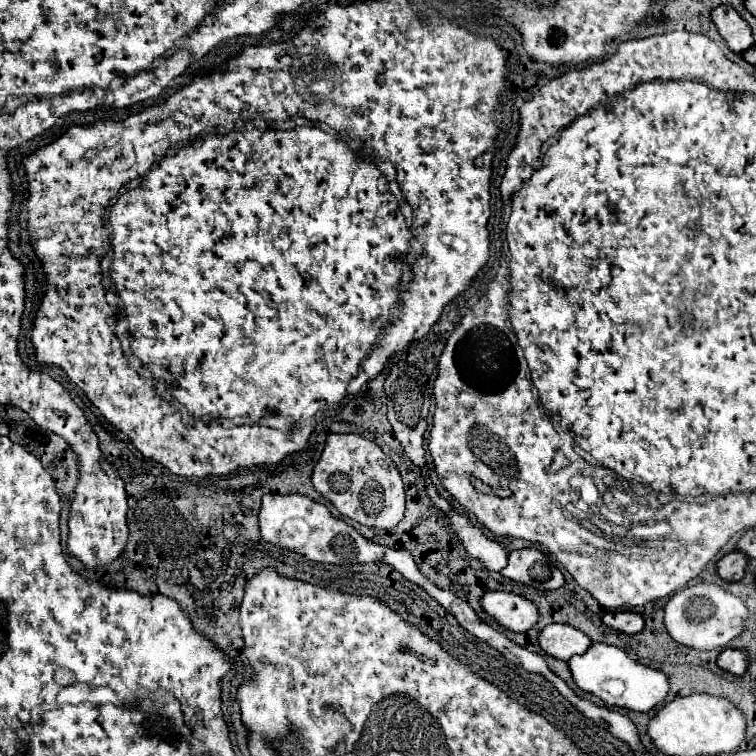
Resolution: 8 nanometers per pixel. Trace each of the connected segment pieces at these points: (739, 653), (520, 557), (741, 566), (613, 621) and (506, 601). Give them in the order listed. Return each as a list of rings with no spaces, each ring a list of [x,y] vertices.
[[[724,649],[718,655],[718,667],[734,673],[734,675],[744,675],[748,671],[748,653],[742,649]]]
[[[534,547],[512,551],[508,565],[500,573],[512,581],[538,589],[560,589],[564,585],[562,571],[548,559],[548,555]]]
[[[732,551],[718,561],[718,575],[726,581],[740,581],[746,573],[746,567],[748,567],[748,557],[742,555],[740,551]]]
[[[606,611],[602,621],[608,627],[622,631],[622,633],[628,633],[628,635],[640,633],[644,629],[644,619],[638,613],[632,613],[632,611]]]
[[[490,591],[480,599],[484,611],[510,631],[524,633],[540,621],[538,605],[522,595],[508,591]]]

